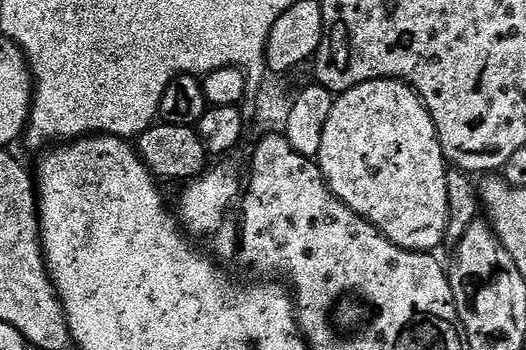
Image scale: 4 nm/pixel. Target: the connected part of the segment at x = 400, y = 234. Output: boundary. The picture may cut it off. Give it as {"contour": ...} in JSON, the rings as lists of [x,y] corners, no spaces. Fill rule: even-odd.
{"contour":[[[377,79],[341,92],[328,113],[316,162],[330,192],[397,247],[434,253],[444,243],[448,164],[436,125],[408,84]]]}

